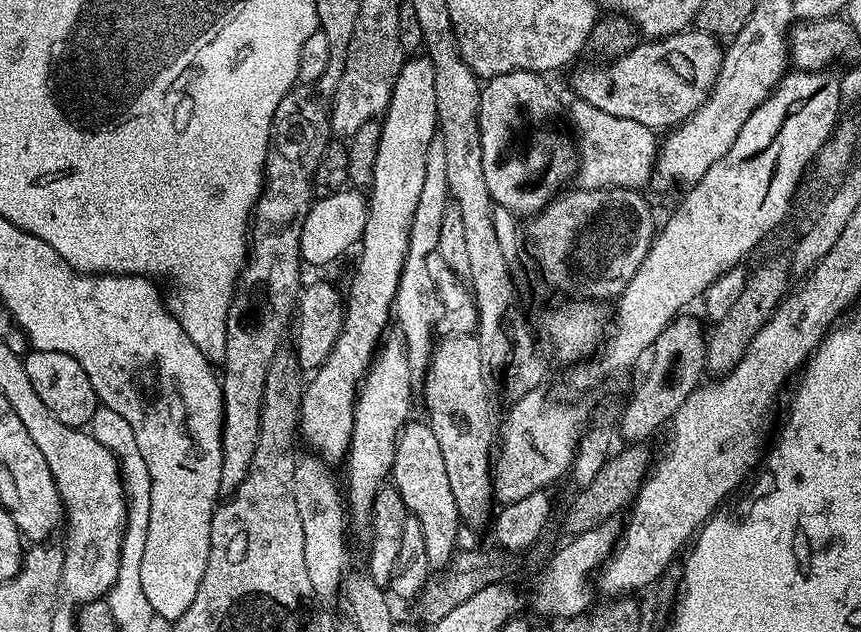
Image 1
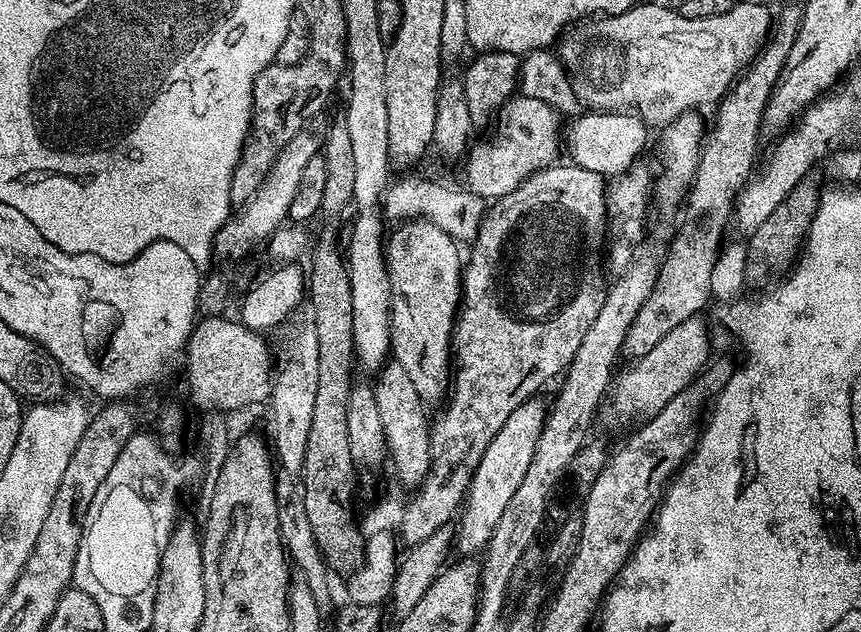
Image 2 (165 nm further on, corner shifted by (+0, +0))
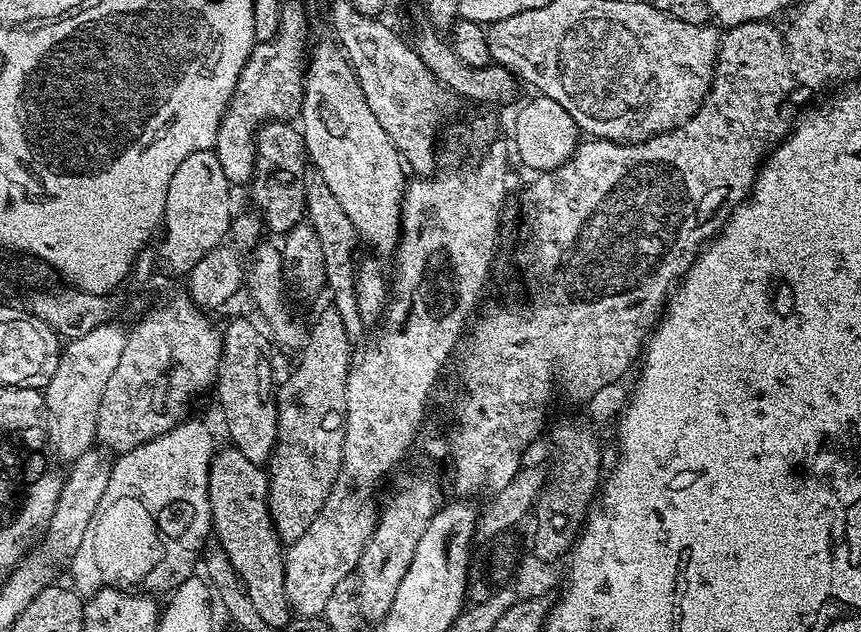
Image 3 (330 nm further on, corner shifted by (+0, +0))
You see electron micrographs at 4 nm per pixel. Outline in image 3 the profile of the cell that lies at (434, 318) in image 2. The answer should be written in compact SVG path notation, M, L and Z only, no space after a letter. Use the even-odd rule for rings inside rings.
M335 39L320 40L311 45L310 59L306 64L304 74L304 101L300 107L298 117L299 123L304 123L304 140L302 139L302 148L306 153L307 159L310 161L311 167L318 174L322 174L322 182L326 182L326 186L330 186L330 191L334 193L334 198L338 198L338 203L342 205L342 210L346 210L346 218L350 218L350 222L354 222L354 230L357 237L361 241L364 240L373 248L375 255L380 258L384 256L391 257L396 250L396 243L400 240L400 207L404 201L404 190L406 187L406 165L400 155L400 151L394 146L394 142L390 142L390 134L386 134L386 130L382 130L382 125L378 122L378 118L374 118L374 114L370 110L369 104L366 103L366 94L362 94L362 86L356 77L356 71L352 69L352 63L348 61L348 57L344 55L344 49Z

